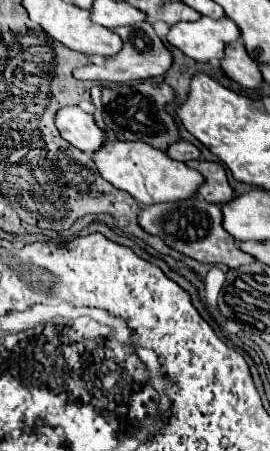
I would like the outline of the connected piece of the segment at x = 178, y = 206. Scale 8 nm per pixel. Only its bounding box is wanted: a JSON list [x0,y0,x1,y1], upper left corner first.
[138,195,254,269]

